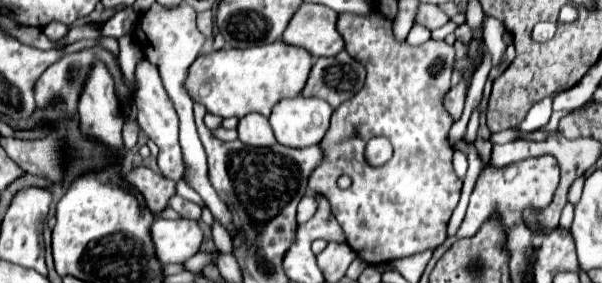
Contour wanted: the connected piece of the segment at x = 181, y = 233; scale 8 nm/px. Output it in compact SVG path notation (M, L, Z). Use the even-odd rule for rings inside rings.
M156 217L152 223L152 239L162 265L184 263L198 253L202 245L202 231L192 219L170 221Z

